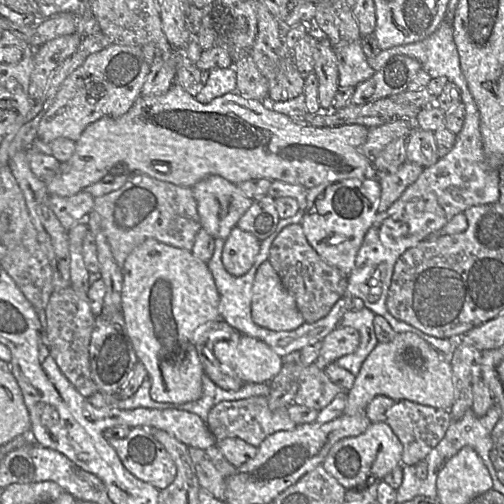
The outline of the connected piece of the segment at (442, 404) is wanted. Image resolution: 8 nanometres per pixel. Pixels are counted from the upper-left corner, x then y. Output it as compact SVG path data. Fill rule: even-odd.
M410 332L397 333L396 337L387 343L379 343L365 359L353 387L346 391L347 404L343 411L345 415L364 414L368 404L376 396L387 396L396 401L409 400L421 405L430 406L438 409L450 409L456 398L456 387L452 368L445 355L432 350L423 339ZM410 349L420 349L425 363L421 367L414 367L406 361L406 352Z

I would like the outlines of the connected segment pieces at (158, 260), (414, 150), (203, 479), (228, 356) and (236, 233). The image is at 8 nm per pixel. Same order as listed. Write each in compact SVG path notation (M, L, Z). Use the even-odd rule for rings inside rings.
M149 238L138 245L128 255L124 264L121 266L121 272L123 277L121 291L121 313L124 319L126 332L131 340L138 361L144 365L147 372L147 377L150 380L150 397L156 402L174 404L184 404L198 400L202 395L202 379L205 374L198 355L197 346L199 344L205 344L206 341L208 341L206 325L209 322L223 320L219 312L220 295L217 290L213 275L207 267L207 264L196 258L191 253L191 251L176 248L172 245L160 243L155 239Z
M415 127L406 137L406 158L424 169L434 165L439 159L434 132Z
M216 446L206 449L189 448L195 473L202 489L218 500L225 500L226 480L235 467Z
M241 334L232 340L218 341L213 354L228 375L245 383L269 383L282 369L283 357L264 342Z
M235 227L224 241L222 263L235 277L245 275L253 266L261 241L254 235Z

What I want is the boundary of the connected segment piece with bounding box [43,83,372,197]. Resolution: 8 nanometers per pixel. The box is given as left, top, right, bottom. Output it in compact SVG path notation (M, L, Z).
M173 83L163 94L139 97L121 116L103 116L88 125L76 140L70 159L60 163L59 171L43 182L49 195L67 197L82 192L108 174L149 176L190 188L209 175L221 176L236 185L265 178L300 185L308 190L323 183L372 176L371 160L361 151L369 128L358 124L337 127L301 125L293 117L273 111L267 102L248 98L235 91L201 103Z

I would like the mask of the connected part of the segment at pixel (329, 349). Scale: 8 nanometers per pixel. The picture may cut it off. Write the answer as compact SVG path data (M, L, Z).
M338 327L321 342L321 353L315 365L320 369L325 369L339 358L356 351L360 344L360 334L352 327Z

